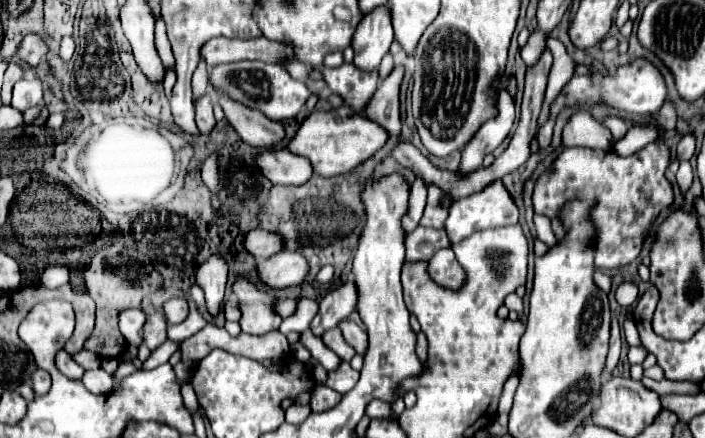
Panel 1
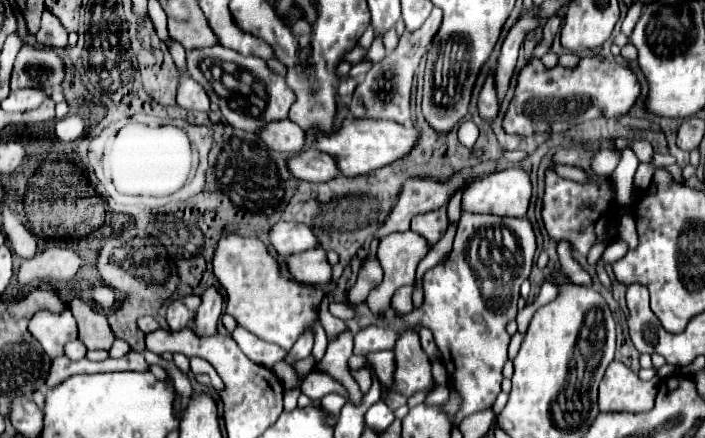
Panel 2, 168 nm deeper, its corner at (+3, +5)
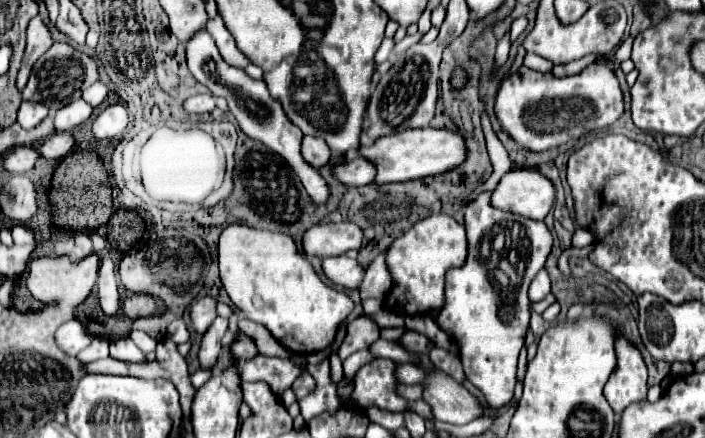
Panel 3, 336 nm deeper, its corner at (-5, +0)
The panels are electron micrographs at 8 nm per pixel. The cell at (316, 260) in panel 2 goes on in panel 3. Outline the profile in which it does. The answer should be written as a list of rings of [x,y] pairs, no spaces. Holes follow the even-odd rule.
[[[348,256],[324,258],[322,270],[324,276],[340,288],[358,288],[364,274],[364,266],[360,266],[356,260],[350,260]]]

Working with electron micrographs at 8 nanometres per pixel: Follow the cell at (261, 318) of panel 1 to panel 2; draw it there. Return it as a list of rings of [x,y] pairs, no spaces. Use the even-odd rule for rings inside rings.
[[[228,235],[222,237],[216,245],[216,253],[214,253],[214,275],[218,279],[218,285],[222,287],[224,295],[226,295],[226,313],[232,315],[238,325],[242,325],[244,329],[248,329],[250,333],[254,333],[256,337],[276,343],[280,345],[284,351],[290,351],[292,345],[298,341],[298,337],[306,331],[312,329],[314,333],[314,357],[316,361],[320,361],[324,357],[326,351],[326,333],[322,329],[322,325],[318,323],[318,305],[324,299],[324,293],[318,287],[310,287],[310,285],[302,285],[294,279],[288,279],[280,273],[280,263],[276,261],[276,257],[266,249],[266,245],[262,241],[258,241],[256,237],[240,237],[240,235]]]

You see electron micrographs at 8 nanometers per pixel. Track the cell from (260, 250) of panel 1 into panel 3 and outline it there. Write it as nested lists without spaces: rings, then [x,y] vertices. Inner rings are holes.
[[[352,222],[316,224],[302,236],[302,252],[306,256],[342,256],[348,250],[358,250],[362,244],[362,230]]]

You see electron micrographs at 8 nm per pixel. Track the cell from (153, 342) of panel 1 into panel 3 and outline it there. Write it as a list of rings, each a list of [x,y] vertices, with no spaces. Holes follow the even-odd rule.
[[[204,296],[190,306],[190,322],[198,334],[204,334],[214,318],[216,318],[216,300],[214,298]]]

